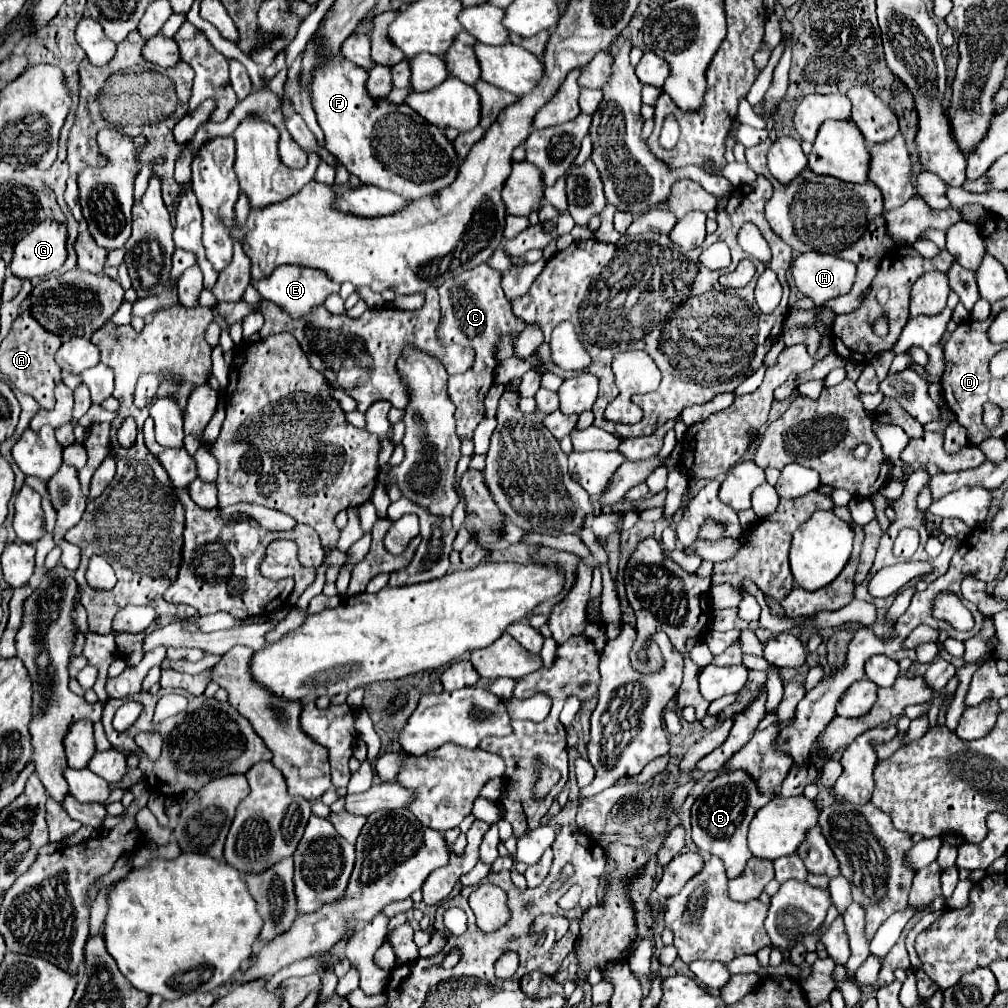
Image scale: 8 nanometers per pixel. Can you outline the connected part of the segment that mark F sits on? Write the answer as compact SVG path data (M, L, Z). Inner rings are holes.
M340 53L334 55L324 67L320 67L314 73L310 95L318 115L318 125L326 135L326 149L364 185L376 185L382 189L396 191L408 201L438 193L440 189L450 185L450 181L454 181L454 177L458 175L458 165L460 165L460 157L452 141L442 133L442 129L426 123L424 117L418 117L418 113L414 113L414 109L410 109L406 103L394 105L388 103L384 97L380 99L370 97L366 89L366 81L368 81L368 73L356 67L354 63L346 61Z

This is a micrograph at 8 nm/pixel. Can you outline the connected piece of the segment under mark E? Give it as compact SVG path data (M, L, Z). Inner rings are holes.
M282 265L274 269L274 273L262 281L252 281L252 285L258 289L262 299L268 299L276 303L280 309L284 309L292 319L302 319L310 309L322 305L328 295L334 295L340 291L340 285L330 281L324 271L310 269L310 267L298 267L298 265Z

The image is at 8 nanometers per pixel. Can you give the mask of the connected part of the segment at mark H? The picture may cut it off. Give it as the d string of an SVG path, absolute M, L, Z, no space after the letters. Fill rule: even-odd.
M804 253L792 267L798 289L812 297L814 303L826 303L850 293L856 277L856 265L834 255Z

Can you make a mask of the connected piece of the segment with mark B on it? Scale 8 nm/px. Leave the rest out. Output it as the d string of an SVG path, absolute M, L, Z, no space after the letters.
M732 771L728 775L714 777L702 795L692 805L692 841L698 849L718 855L726 867L728 879L738 877L742 873L746 861L752 857L746 841L746 833L754 813L766 805L772 797L758 793L754 781L744 771Z

